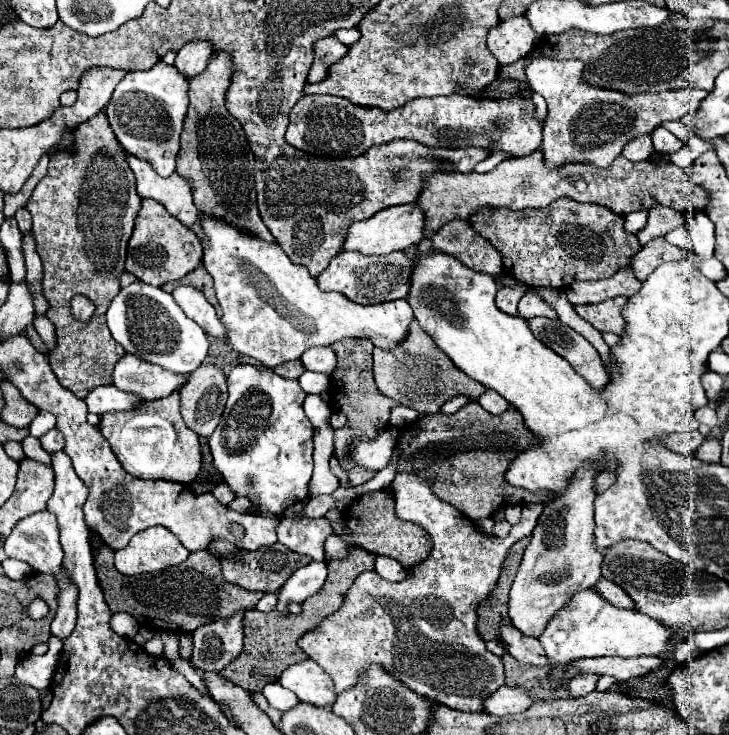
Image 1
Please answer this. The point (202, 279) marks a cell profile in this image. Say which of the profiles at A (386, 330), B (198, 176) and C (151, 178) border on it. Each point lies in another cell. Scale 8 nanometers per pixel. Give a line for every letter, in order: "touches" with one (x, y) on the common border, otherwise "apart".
A: touches (212, 279)
B: apart
C: apart

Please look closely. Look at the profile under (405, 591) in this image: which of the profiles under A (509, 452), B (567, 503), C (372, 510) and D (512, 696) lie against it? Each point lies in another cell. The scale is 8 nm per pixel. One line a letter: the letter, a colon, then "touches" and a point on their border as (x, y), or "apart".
A: touches (436, 495)
B: touches (537, 519)
C: touches (413, 523)
D: touches (490, 695)

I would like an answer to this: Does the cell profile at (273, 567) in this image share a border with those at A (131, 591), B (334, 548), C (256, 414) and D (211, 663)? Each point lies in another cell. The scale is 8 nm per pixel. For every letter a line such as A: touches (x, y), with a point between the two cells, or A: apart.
A: touches (234, 583)
B: apart
C: touches (294, 551)
D: apart

